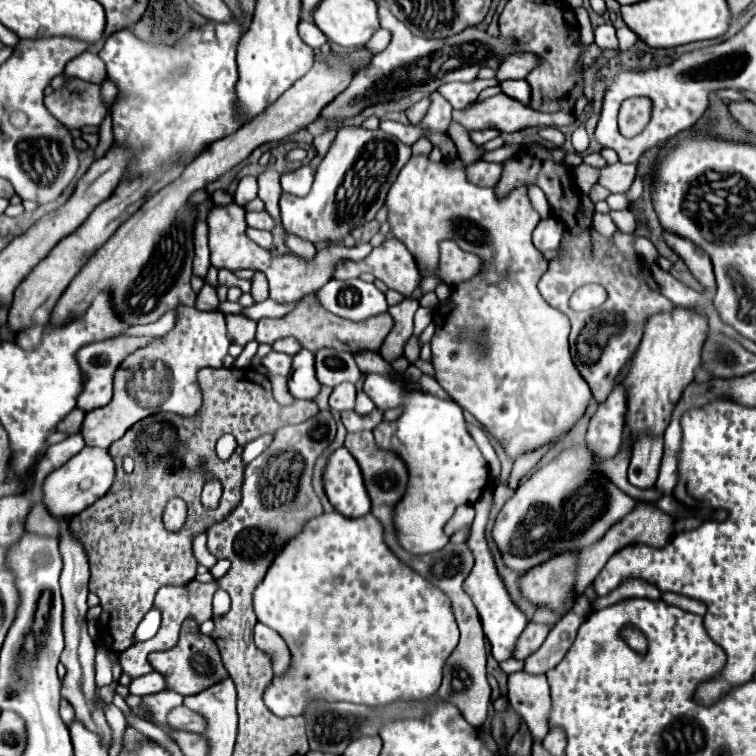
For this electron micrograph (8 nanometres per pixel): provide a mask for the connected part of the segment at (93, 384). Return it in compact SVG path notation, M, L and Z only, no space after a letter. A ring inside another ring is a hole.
M117 336L113 340L103 340L103 342L81 348L77 358L81 360L81 370L85 372L85 392L81 392L81 400L77 400L77 406L81 410L89 412L93 408L101 408L101 406L109 404L113 398L113 376L115 376L117 368L123 364L123 360L129 354L149 346L153 340L155 340L153 336Z

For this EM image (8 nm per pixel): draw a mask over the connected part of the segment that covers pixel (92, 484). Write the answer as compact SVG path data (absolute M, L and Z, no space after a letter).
M85 446L61 468L51 472L43 484L43 502L53 516L75 516L105 496L115 482L115 464L105 448Z

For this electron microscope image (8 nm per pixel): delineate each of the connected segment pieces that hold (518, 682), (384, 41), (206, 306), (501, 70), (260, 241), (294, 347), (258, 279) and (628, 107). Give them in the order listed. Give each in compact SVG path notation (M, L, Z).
M520 671L508 676L508 701L512 708L527 722L533 740L543 742L547 736L547 706L551 706L547 678Z
M381 28L381 30L377 30L375 34L373 34L373 40L369 42L369 46L367 48L373 48L373 52L381 52L381 50L385 50L391 40L391 33Z
M205 283L203 288L197 294L195 302L196 308L201 311L216 310L219 303L216 289Z
M511 54L511 56L505 56L503 62L499 64L497 72L495 72L495 78L499 82L503 80L509 80L509 78L525 78L537 64L537 58L533 54Z
M248 227L246 230L246 234L250 239L252 239L259 246L265 249L271 249L273 236L270 231L257 230L257 229Z
M281 338L281 340L277 340L273 344L273 350L285 352L285 354L291 354L293 356L293 354L297 354L301 350L301 346L299 346L299 342L295 338Z
M255 274L255 278L253 278L253 288L251 288L251 294L253 294L253 298L255 298L255 302L261 302L261 300L265 300L267 298L267 280L265 280L265 276L263 274Z
M629 98L619 110L619 130L625 137L635 137L643 131L651 118L649 98Z

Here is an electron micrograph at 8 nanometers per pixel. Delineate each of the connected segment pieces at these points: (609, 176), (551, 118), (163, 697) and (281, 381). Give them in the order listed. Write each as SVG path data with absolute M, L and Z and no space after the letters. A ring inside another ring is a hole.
M617 162L605 168L599 168L599 184L605 186L609 192L625 192L633 178L636 177L637 164Z
M497 94L493 98L485 98L481 102L473 102L463 110L455 110L455 122L459 122L467 132L483 130L483 128L497 128L501 132L517 132L527 126L565 126L571 124L575 118L567 112L555 112L555 114L543 114L533 108L523 106L521 102L509 98L507 94Z
M165 690L165 692L157 692L153 696L145 696L143 698L143 710L135 710L137 716L147 718L147 714L151 714L159 724L165 724L165 716L171 708L181 706L183 704L183 696L173 692L173 690Z
M269 376L271 384L273 384L273 398L279 402L279 404L291 404L293 402L293 396L289 394L289 388L287 388L287 378L279 378L279 376Z

